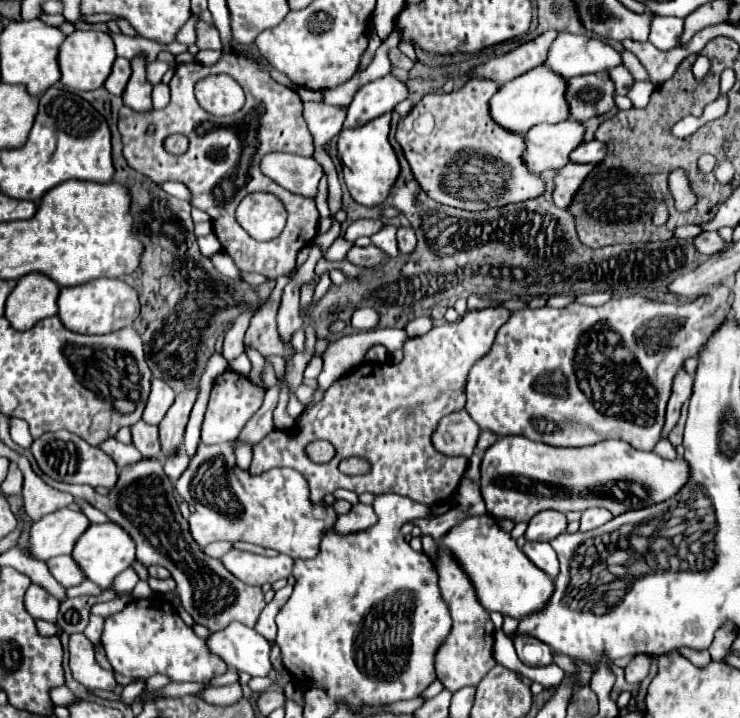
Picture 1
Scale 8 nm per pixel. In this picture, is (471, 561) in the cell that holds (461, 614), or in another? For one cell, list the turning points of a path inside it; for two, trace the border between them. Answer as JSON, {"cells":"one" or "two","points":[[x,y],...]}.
{"cells":"two","points":[[440,543],[452,553],[462,566],[462,569],[470,576],[470,581],[474,584],[478,601],[489,612]]}

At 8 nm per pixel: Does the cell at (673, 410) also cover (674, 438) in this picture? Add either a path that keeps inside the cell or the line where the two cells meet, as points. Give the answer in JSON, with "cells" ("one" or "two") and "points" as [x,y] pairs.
{"cells":"two","points":[[667,438],[667,434],[670,433],[670,431],[676,426],[676,423],[679,421],[681,415],[681,408],[683,404],[686,401],[689,401]]}

